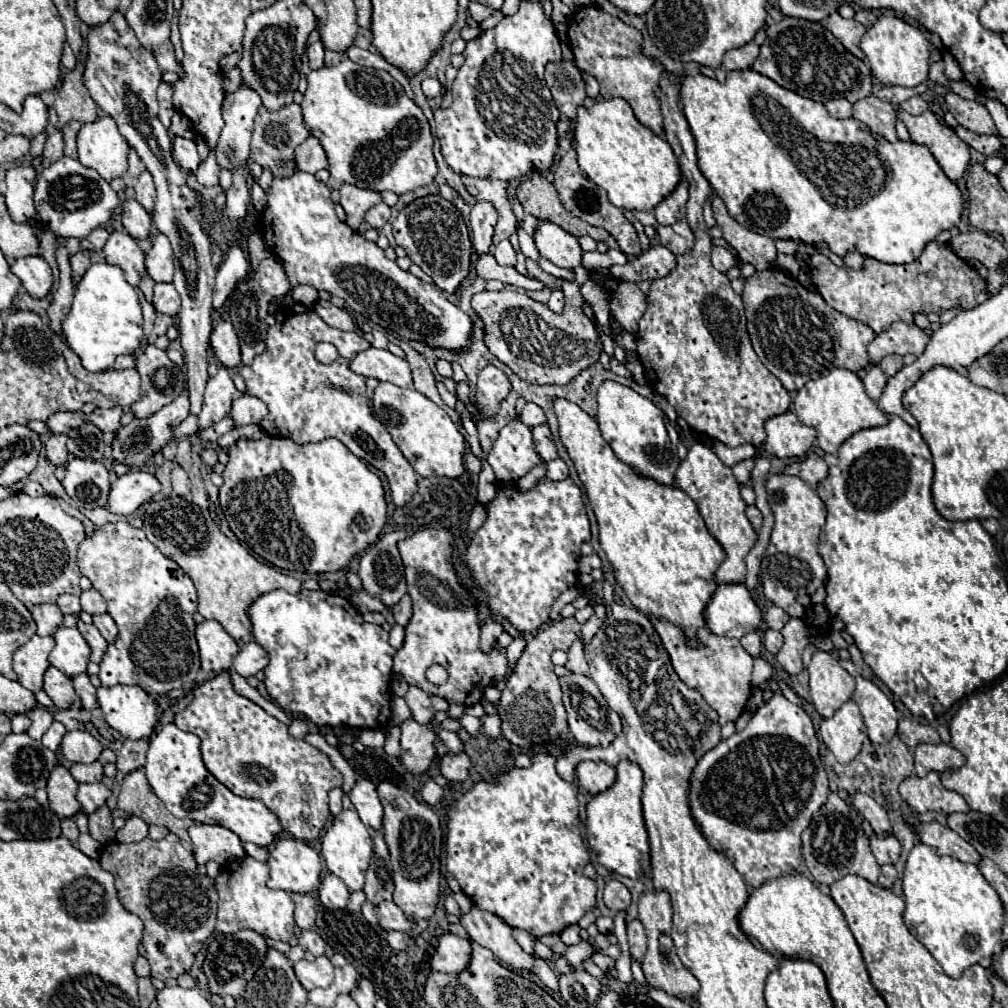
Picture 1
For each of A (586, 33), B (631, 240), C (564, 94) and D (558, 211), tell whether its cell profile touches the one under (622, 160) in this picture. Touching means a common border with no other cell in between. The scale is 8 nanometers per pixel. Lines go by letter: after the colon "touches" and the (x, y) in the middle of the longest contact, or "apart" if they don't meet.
A: touches (634, 114)
B: touches (592, 180)
C: touches (576, 112)
D: apart

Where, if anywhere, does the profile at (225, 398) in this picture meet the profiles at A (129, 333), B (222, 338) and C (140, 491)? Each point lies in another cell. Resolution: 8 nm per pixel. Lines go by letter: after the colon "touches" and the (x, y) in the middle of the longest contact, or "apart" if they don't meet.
A: apart
B: touches (227, 368)
C: apart

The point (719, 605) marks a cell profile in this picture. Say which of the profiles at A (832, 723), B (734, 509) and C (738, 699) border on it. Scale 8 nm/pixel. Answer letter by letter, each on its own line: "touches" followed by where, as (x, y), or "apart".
A: apart
B: touches (730, 583)
C: touches (720, 634)

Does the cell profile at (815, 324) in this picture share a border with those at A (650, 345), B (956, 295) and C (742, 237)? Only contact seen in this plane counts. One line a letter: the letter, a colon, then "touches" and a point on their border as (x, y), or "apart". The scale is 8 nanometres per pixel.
A: touches (756, 353)
B: touches (843, 312)
C: touches (765, 268)

